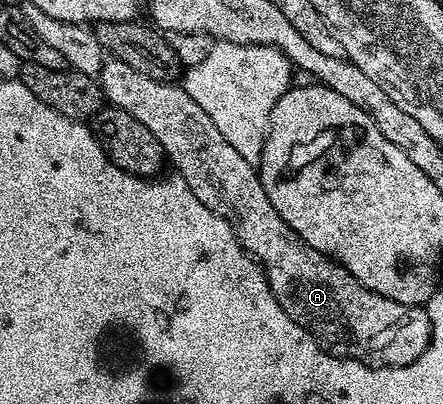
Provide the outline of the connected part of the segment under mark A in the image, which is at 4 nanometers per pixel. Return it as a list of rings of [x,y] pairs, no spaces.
[[[108,59],[103,69],[99,71],[97,83],[102,88],[106,103],[110,107],[125,110],[125,114],[133,114],[133,118],[137,118],[137,122],[141,122],[141,126],[145,126],[145,130],[149,130],[149,134],[157,138],[164,157],[179,167],[180,174],[184,176],[182,179],[192,197],[198,200],[202,207],[210,212],[216,212],[218,216],[227,220],[239,240],[239,245],[248,256],[257,261],[267,287],[271,289],[281,307],[291,315],[291,320],[301,325],[308,334],[328,349],[334,350],[342,344],[347,346],[349,342],[347,326],[351,326],[345,324],[347,318],[349,322],[353,322],[353,326],[357,318],[361,320],[361,316],[355,316],[357,312],[361,314],[361,310],[355,310],[357,298],[361,294],[355,288],[358,280],[349,275],[346,268],[335,263],[330,256],[324,256],[323,253],[313,250],[292,232],[290,226],[279,217],[277,210],[269,202],[265,186],[259,180],[256,165],[241,158],[241,154],[237,154],[237,150],[233,150],[233,146],[225,142],[217,126],[213,126],[209,114],[205,114],[205,110],[201,110],[201,106],[197,106],[197,102],[193,102],[193,98],[189,98],[187,91],[178,83],[149,78],[133,70],[133,66],[129,66],[124,60]]]

